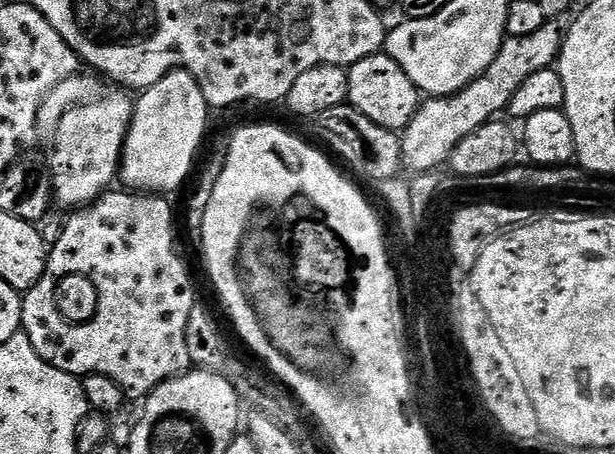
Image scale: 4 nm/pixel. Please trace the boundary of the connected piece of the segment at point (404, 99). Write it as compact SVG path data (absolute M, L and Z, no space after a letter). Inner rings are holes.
M380 52L353 64L347 70L347 102L373 124L402 132L413 120L421 105L421 91L405 76L405 68L385 52Z

